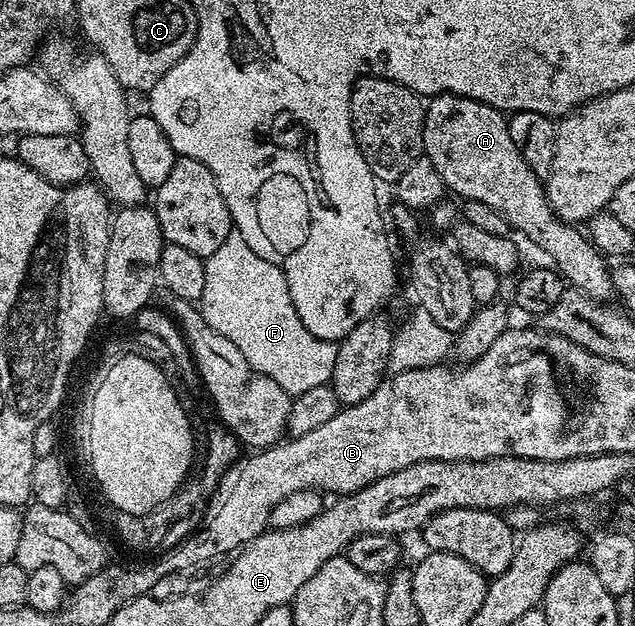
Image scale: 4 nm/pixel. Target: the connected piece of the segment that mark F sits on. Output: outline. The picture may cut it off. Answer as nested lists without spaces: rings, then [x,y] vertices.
[[[231,230],[228,238],[224,238],[224,243],[221,244],[220,250],[216,250],[216,254],[205,257],[205,261],[204,294],[200,301],[202,316],[208,322],[208,326],[212,326],[212,330],[220,330],[220,334],[224,334],[224,338],[228,338],[228,342],[234,343],[236,350],[240,350],[240,354],[244,354],[248,366],[252,366],[254,371],[272,378],[272,382],[276,382],[276,386],[280,386],[285,392],[290,393],[291,397],[298,396],[304,390],[313,390],[315,386],[329,384],[332,378],[332,370],[336,366],[338,344],[333,340],[316,338],[308,330],[308,326],[304,326],[304,322],[300,322],[300,314],[296,314],[296,306],[292,306],[292,294],[288,294],[286,275],[275,264],[268,262],[268,258],[260,258],[260,254],[256,254],[256,250],[252,250],[252,246],[248,246],[248,242],[244,242],[244,238],[236,230]]]

